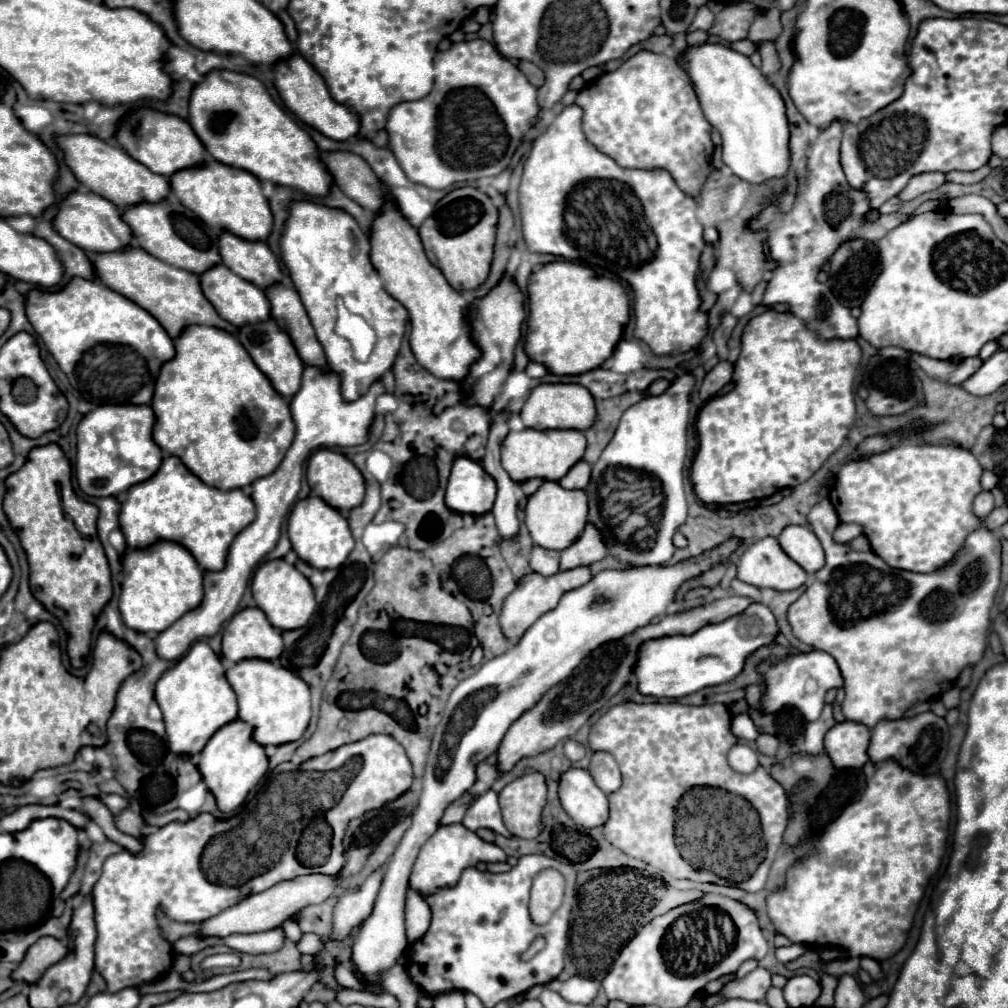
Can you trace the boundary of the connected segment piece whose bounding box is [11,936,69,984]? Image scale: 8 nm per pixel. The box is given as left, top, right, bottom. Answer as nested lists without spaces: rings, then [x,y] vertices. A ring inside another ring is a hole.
[[[39,938],[29,950],[27,956],[23,958],[23,962],[19,964],[19,968],[11,974],[13,980],[23,980],[27,984],[37,984],[39,976],[43,976],[43,972],[51,966],[57,964],[59,960],[63,960],[63,956],[67,956],[67,944],[63,944],[57,938]]]

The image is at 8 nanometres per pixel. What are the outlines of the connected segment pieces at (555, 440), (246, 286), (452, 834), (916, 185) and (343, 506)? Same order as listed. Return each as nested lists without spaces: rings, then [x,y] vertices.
[[[525,428],[521,432],[509,432],[501,444],[501,464],[515,482],[529,478],[561,480],[569,468],[579,462],[585,454],[585,434],[581,430],[549,430],[541,432],[535,428]]]
[[[215,264],[211,266],[207,272],[203,272],[199,276],[201,280],[201,290],[205,294],[205,298],[213,304],[213,308],[217,310],[217,314],[227,320],[233,326],[243,326],[243,324],[251,324],[251,322],[259,322],[259,320],[267,320],[269,318],[269,300],[265,298],[265,292],[243,280],[241,276],[237,276],[235,272],[231,272],[225,264]]]
[[[463,824],[441,826],[421,848],[409,878],[409,886],[415,888],[419,894],[427,894],[435,888],[457,884],[463,868],[467,866],[477,866],[479,862],[487,864],[487,862],[505,862],[505,860],[507,860],[507,854],[497,844],[481,840],[475,832],[467,830]]]
[[[925,172],[925,174],[919,174],[919,176],[913,176],[909,180],[909,184],[903,188],[903,192],[899,192],[899,198],[903,202],[909,202],[925,192],[931,192],[931,190],[937,190],[939,186],[945,184],[945,174],[943,172]]]
[[[327,448],[309,458],[307,482],[315,494],[337,510],[351,510],[365,496],[365,480],[357,466],[343,454]]]

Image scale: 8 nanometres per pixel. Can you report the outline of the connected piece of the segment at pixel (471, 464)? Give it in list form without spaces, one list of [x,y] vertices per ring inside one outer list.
[[[457,458],[449,476],[445,504],[459,512],[471,516],[483,516],[491,510],[495,502],[495,480],[479,466],[479,462],[469,458]]]

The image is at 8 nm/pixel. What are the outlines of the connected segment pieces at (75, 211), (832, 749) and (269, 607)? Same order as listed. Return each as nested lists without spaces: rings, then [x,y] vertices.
[[[73,190],[69,192],[69,196],[65,196],[65,200],[59,202],[57,214],[53,218],[53,228],[59,236],[63,236],[65,240],[73,242],[75,246],[89,254],[115,252],[133,242],[131,228],[121,220],[121,210],[113,202],[89,190]]]
[[[857,722],[835,724],[825,734],[825,752],[829,754],[833,766],[835,768],[863,768],[863,764],[869,760],[869,756],[867,756],[869,736],[871,736],[871,730],[867,726],[863,726],[863,724],[857,724]]]
[[[271,560],[261,564],[253,576],[251,592],[253,592],[255,604],[265,612],[267,620],[277,630],[301,628],[303,624],[307,624],[307,620],[315,612],[315,596],[313,596],[311,582],[301,572],[297,572],[295,566],[287,564],[285,560]]]

